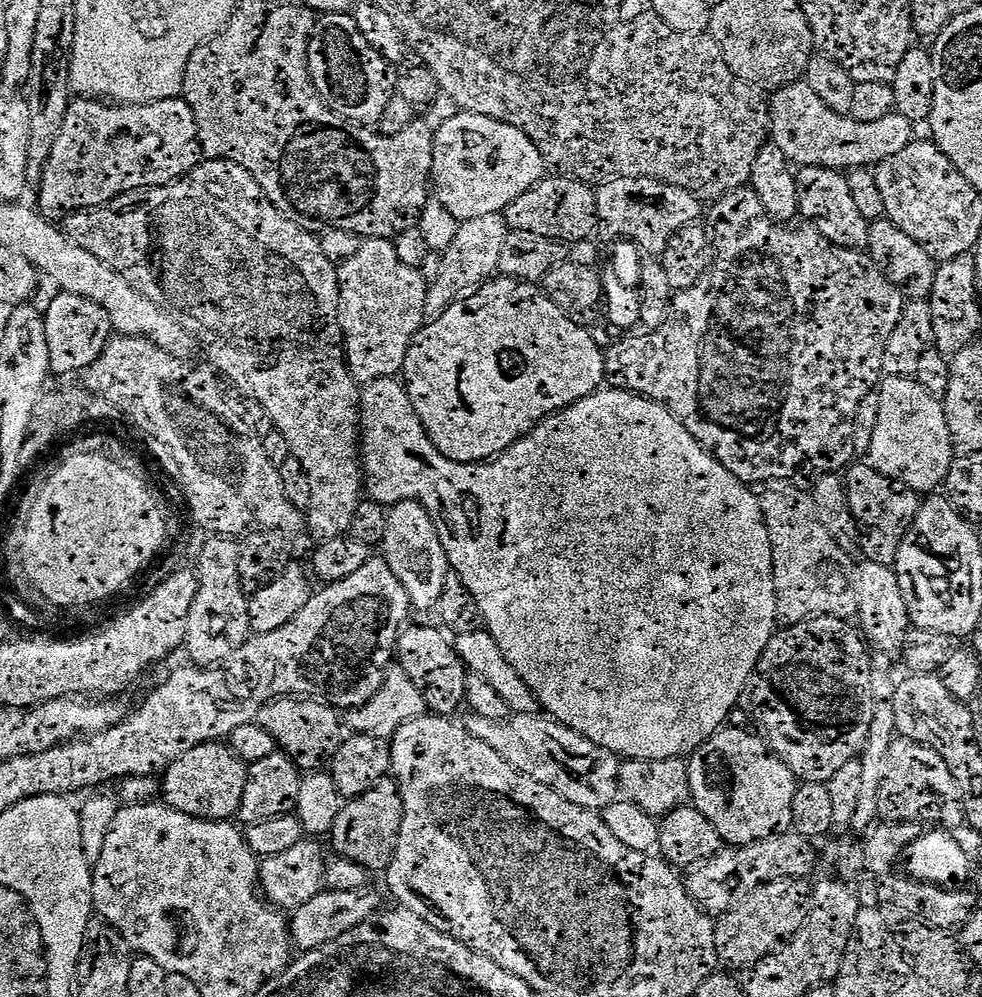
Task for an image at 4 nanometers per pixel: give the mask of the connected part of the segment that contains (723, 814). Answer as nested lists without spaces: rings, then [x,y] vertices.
[[[725,726],[687,761],[691,803],[718,830],[721,841],[739,846],[770,838],[792,827],[796,775],[780,761],[755,731]]]

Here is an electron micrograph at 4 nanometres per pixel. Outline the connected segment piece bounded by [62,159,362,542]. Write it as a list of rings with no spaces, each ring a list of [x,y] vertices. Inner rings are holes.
[[[209,160],[196,165],[186,176],[171,184],[163,184],[157,188],[139,188],[133,192],[124,192],[115,196],[110,203],[101,208],[83,208],[70,212],[62,221],[62,229],[69,239],[73,240],[95,258],[110,266],[122,276],[136,291],[140,291],[150,302],[154,302],[162,310],[172,315],[193,337],[196,344],[208,357],[207,363],[225,381],[233,384],[237,393],[251,400],[256,400],[262,410],[272,420],[272,427],[286,438],[290,455],[301,464],[306,478],[310,482],[310,502],[306,509],[306,528],[323,542],[338,539],[352,527],[354,510],[358,510],[362,499],[362,461],[360,459],[360,393],[361,385],[352,377],[348,368],[346,349],[342,343],[340,331],[340,273],[337,265],[326,254],[322,254],[322,246],[315,235],[311,236],[303,223],[297,222],[289,213],[280,212],[272,205],[270,198],[254,182],[254,178],[242,166],[229,160]]]

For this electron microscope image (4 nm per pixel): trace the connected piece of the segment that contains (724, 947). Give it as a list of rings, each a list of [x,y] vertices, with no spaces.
[[[775,880],[760,884],[715,921],[716,954],[736,970],[747,970],[776,951],[804,924],[808,916],[810,888],[804,880]]]

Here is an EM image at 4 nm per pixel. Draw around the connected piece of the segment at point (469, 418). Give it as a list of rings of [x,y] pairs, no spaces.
[[[500,276],[489,280],[472,295],[466,296],[462,300],[455,300],[442,315],[425,323],[424,327],[412,339],[412,345],[406,354],[402,383],[408,390],[408,397],[416,411],[416,419],[424,423],[428,436],[443,456],[463,464],[487,462],[535,430],[537,424],[545,416],[550,416],[553,412],[561,412],[562,409],[569,408],[571,404],[577,404],[582,398],[601,391],[606,380],[604,374],[605,349],[599,348],[595,338],[588,332],[591,331],[585,325],[575,324],[571,318],[564,316],[562,310],[558,310],[558,306],[554,306],[552,299],[544,293],[543,287],[526,280],[511,280],[508,276]]]

